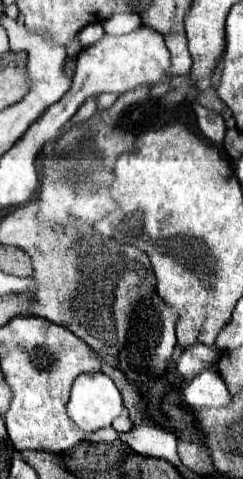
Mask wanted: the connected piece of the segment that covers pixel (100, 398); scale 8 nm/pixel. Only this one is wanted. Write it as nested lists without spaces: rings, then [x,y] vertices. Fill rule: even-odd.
[[[82,374],[72,386],[68,414],[84,432],[96,432],[122,412],[122,396],[106,374]]]

